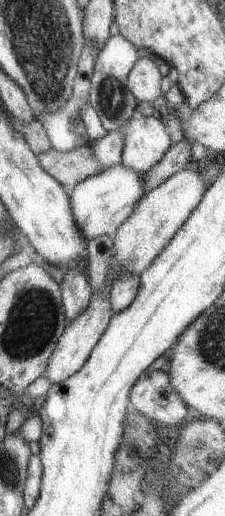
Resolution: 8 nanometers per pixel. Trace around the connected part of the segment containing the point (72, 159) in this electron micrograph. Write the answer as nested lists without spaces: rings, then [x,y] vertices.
[[[91,145],[67,151],[51,148],[37,157],[41,167],[69,190],[109,168],[96,160]]]

